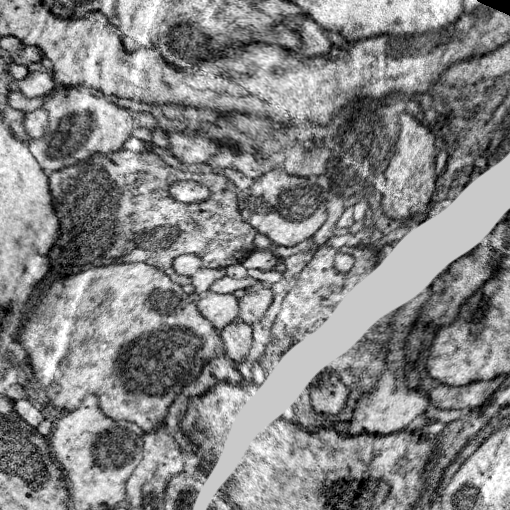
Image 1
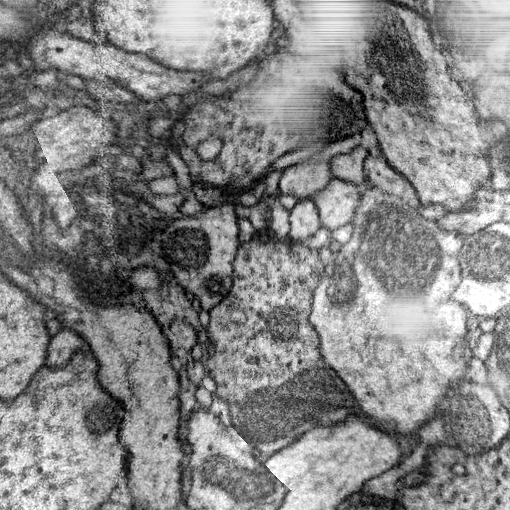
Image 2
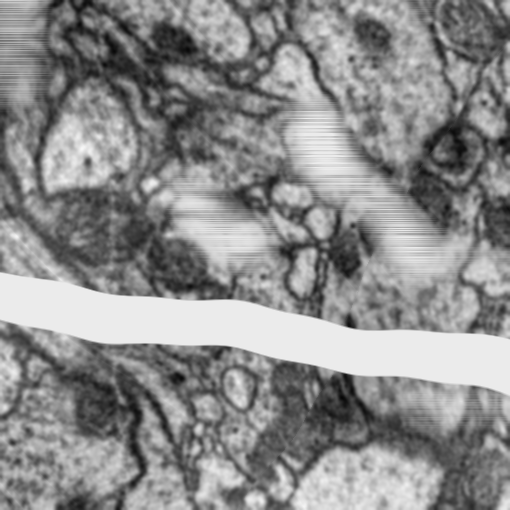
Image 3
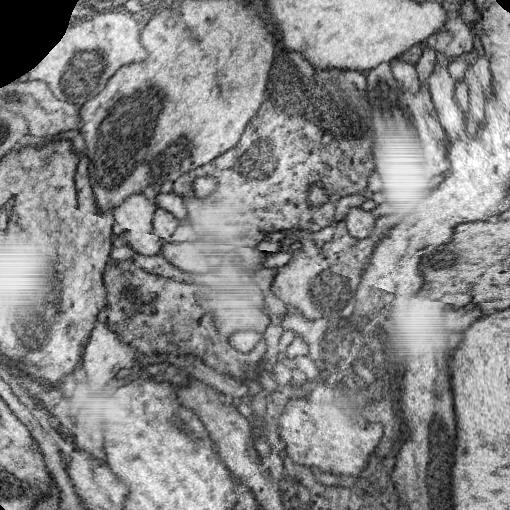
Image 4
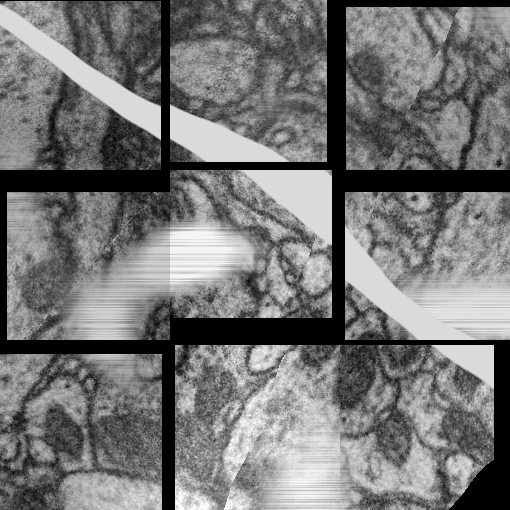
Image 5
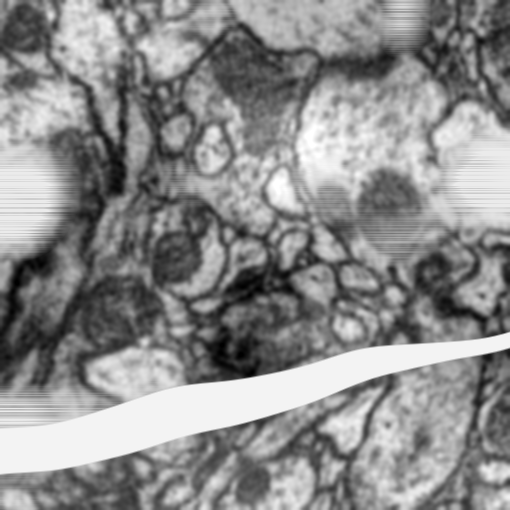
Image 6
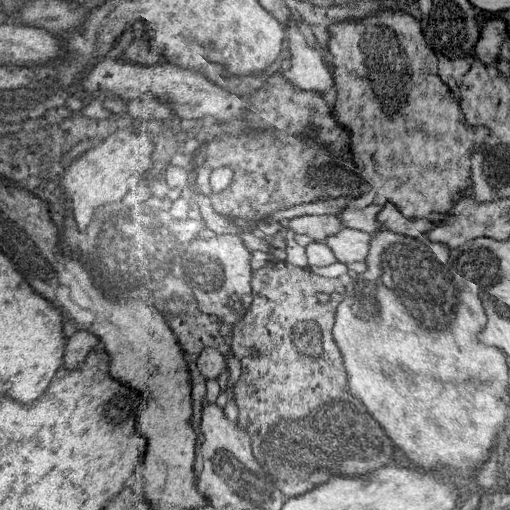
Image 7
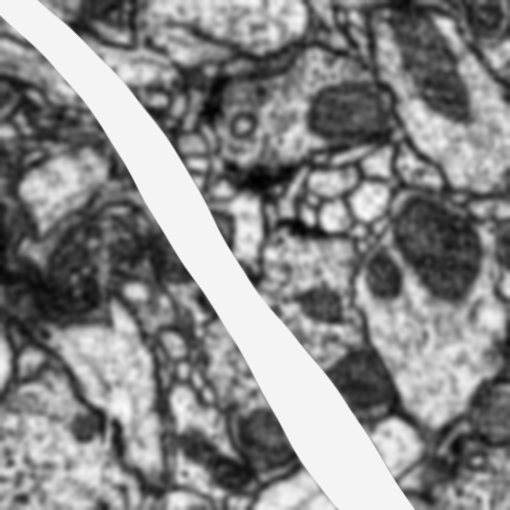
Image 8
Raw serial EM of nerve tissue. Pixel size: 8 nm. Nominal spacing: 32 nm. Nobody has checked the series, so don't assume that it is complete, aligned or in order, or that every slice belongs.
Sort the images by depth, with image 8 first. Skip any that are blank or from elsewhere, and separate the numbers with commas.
8, 2, 7, 4, 1, 5, 3, 6

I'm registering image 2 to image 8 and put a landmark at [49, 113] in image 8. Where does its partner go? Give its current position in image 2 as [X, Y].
[38, 79]

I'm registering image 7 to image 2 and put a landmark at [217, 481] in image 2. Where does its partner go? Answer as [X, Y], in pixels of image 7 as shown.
[222, 473]

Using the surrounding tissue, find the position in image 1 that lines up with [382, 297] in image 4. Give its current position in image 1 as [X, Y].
[304, 145]

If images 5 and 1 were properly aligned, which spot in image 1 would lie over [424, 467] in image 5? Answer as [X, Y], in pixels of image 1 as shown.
[105, 489]

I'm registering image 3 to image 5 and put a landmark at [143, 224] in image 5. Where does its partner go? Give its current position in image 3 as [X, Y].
[124, 279]

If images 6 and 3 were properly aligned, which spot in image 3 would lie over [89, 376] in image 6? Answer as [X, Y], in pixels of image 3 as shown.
[48, 161]

